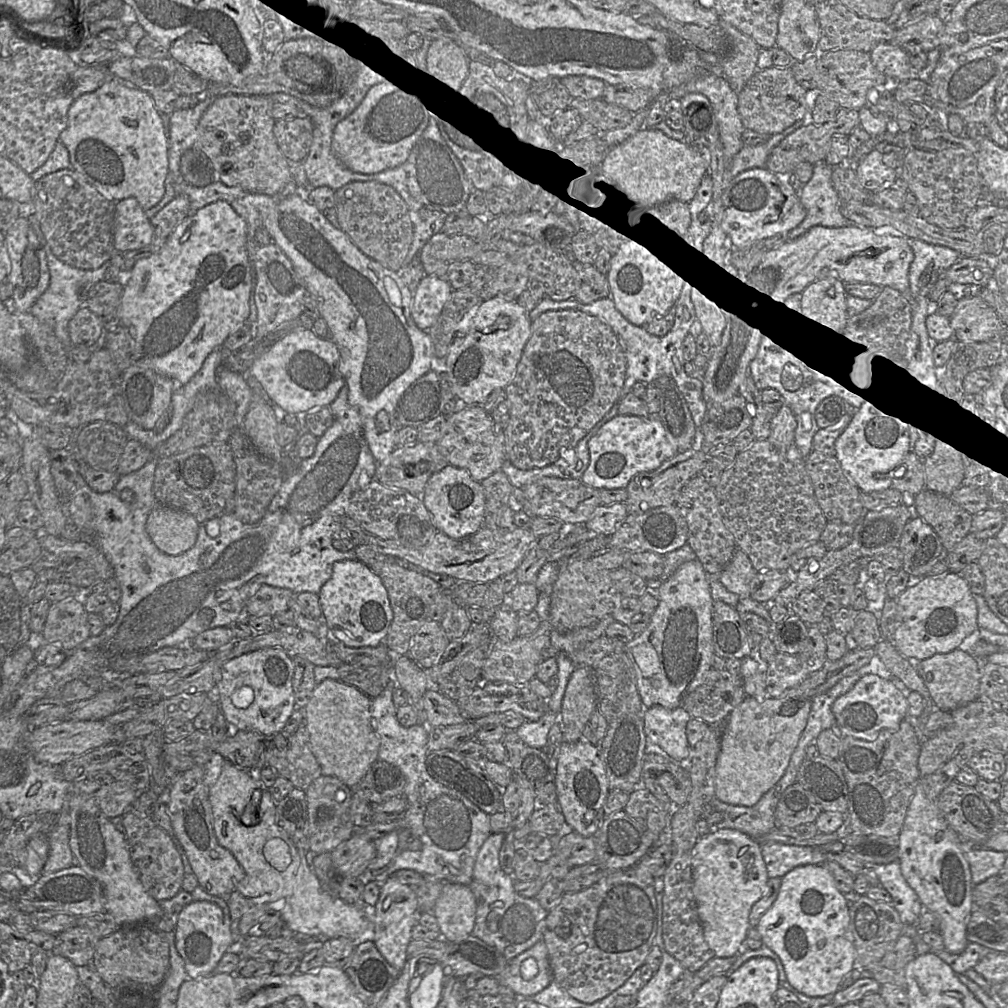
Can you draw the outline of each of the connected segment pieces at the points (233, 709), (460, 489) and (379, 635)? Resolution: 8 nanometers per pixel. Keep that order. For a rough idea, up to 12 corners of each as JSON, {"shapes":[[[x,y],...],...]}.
{"shapes":[[[293,659],[228,660],[215,698],[242,731],[280,732],[295,709]],[[464,468],[434,473],[421,495],[438,532],[476,533],[481,482]],[[333,564],[319,602],[350,648],[376,647],[393,611],[366,564]]]}

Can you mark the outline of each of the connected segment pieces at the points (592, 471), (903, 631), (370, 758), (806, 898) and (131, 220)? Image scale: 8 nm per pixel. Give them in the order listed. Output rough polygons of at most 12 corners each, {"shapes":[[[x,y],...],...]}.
{"shapes":[[[618,414],[581,481],[626,488],[678,453],[656,416]],[[960,574],[925,575],[896,601],[894,645],[913,662],[979,629]],[[323,680],[304,707],[322,775],[352,788],[378,760],[371,699]],[[796,867],[756,928],[787,981],[834,995],[854,969],[849,906]],[[138,201],[114,203],[113,247],[125,253],[151,243]]]}

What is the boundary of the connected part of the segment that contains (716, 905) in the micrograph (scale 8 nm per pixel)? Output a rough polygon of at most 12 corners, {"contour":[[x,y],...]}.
{"contour":[[698,839],[693,894],[715,957],[737,954],[767,894],[757,840]]}

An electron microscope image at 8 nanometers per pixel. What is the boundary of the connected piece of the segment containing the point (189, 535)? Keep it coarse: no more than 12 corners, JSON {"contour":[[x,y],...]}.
{"contour":[[157,505],[145,528],[160,551],[193,547],[199,523]]}

